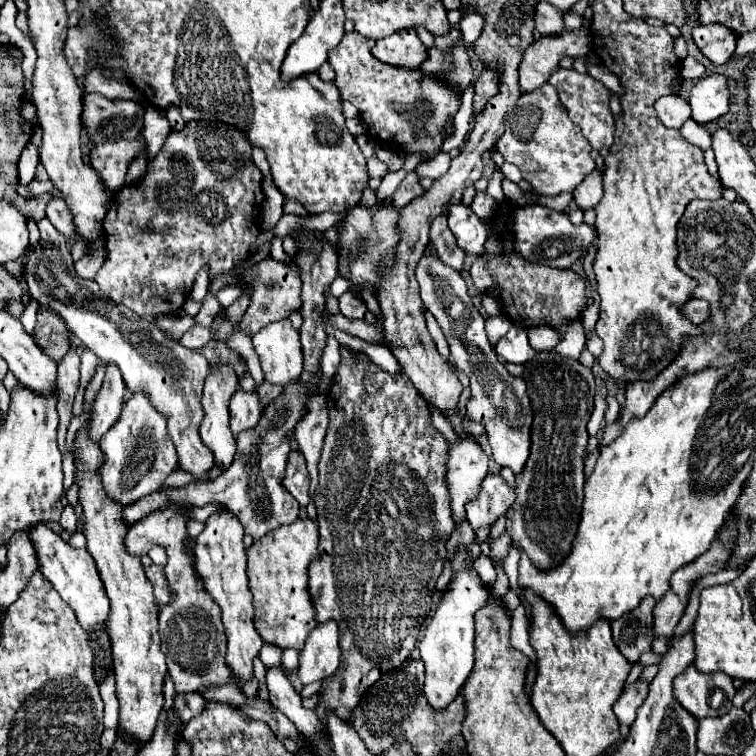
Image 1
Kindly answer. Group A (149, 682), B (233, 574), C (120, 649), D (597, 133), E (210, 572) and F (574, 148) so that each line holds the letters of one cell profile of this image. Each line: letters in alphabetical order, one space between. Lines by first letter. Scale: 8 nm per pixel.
A C
B E
D
F

